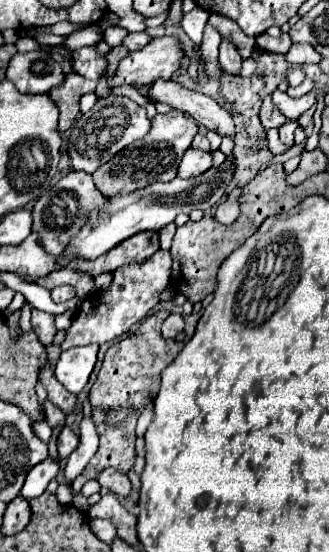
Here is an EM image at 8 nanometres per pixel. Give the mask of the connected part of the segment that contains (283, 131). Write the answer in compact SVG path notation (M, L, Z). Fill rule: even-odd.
M286 122L286 124L282 124L282 128L280 128L280 142L282 144L286 144L286 146L290 146L290 144L294 144L294 130L296 130L296 122Z

